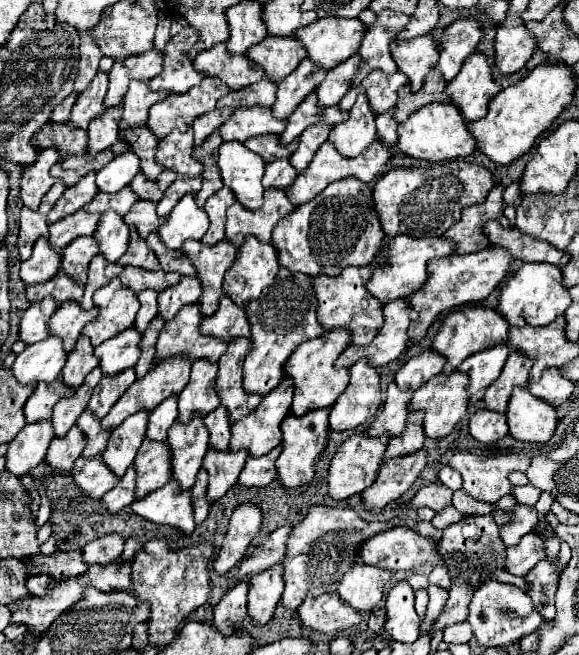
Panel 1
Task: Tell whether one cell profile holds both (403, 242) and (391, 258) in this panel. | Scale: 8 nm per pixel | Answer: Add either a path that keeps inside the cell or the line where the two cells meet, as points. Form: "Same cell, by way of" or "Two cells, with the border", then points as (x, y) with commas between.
Same cell, by way of (396, 251)

